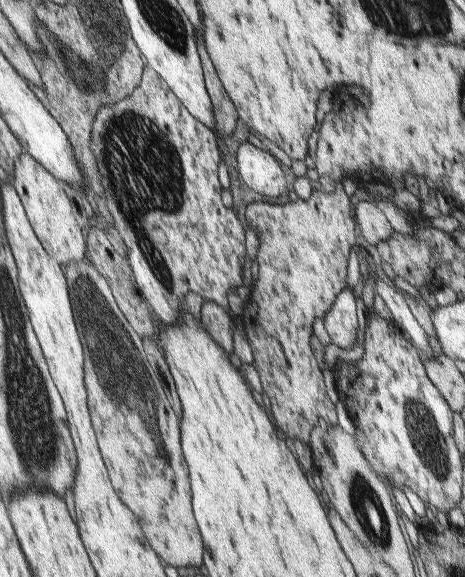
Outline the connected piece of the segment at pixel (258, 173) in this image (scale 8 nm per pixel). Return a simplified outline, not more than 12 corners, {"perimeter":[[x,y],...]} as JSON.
{"perimeter":[[245,142],[235,158],[247,188],[269,198],[287,193],[269,152]]}

